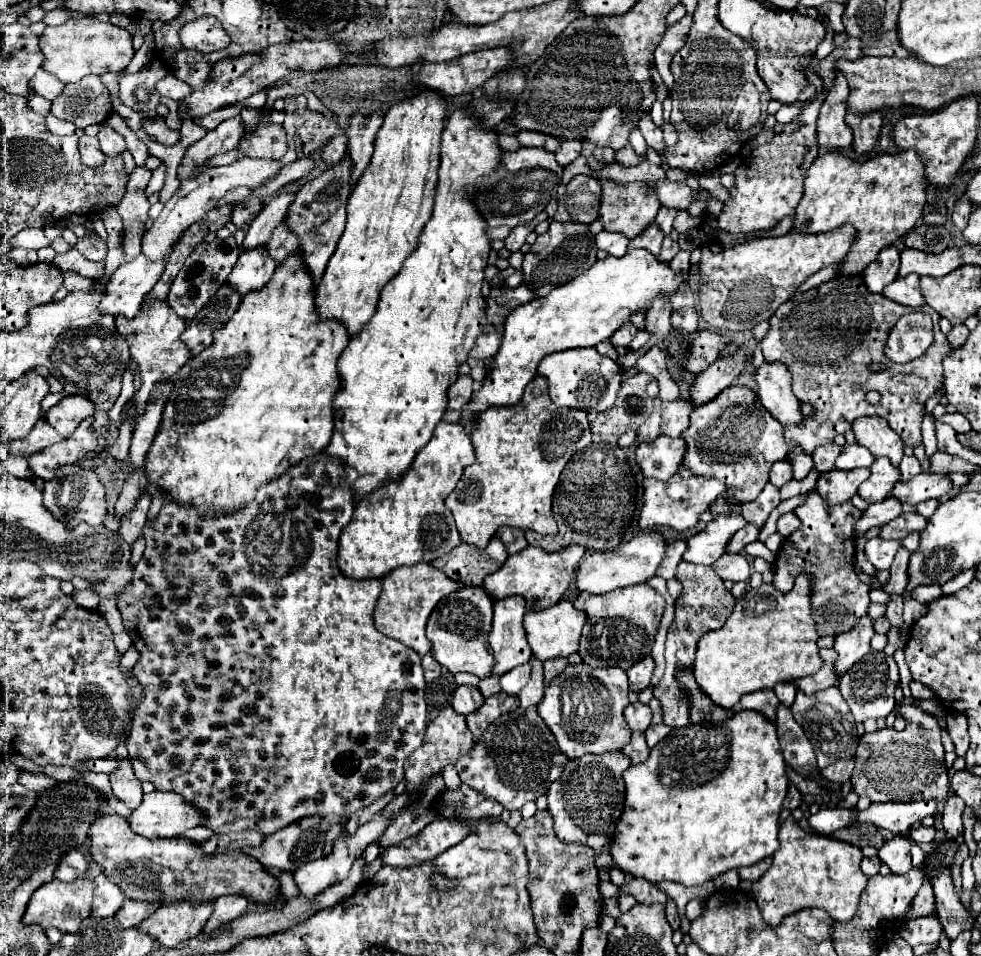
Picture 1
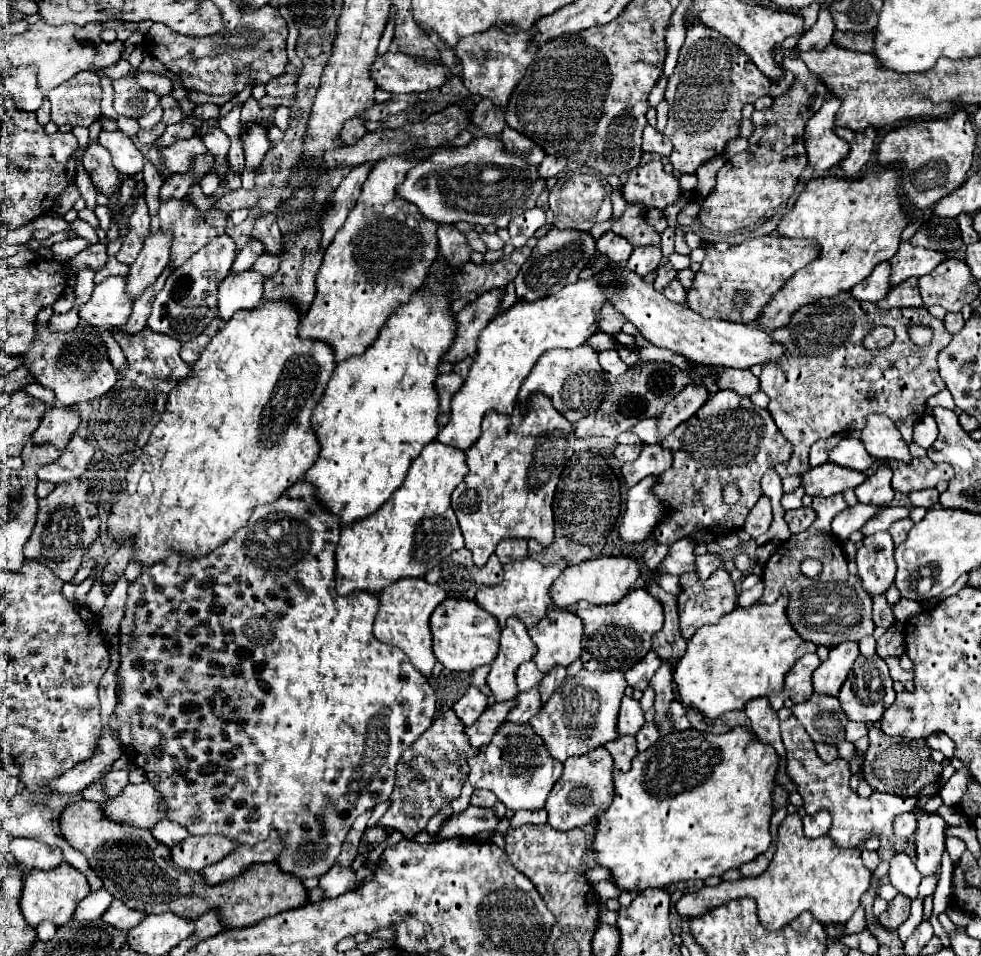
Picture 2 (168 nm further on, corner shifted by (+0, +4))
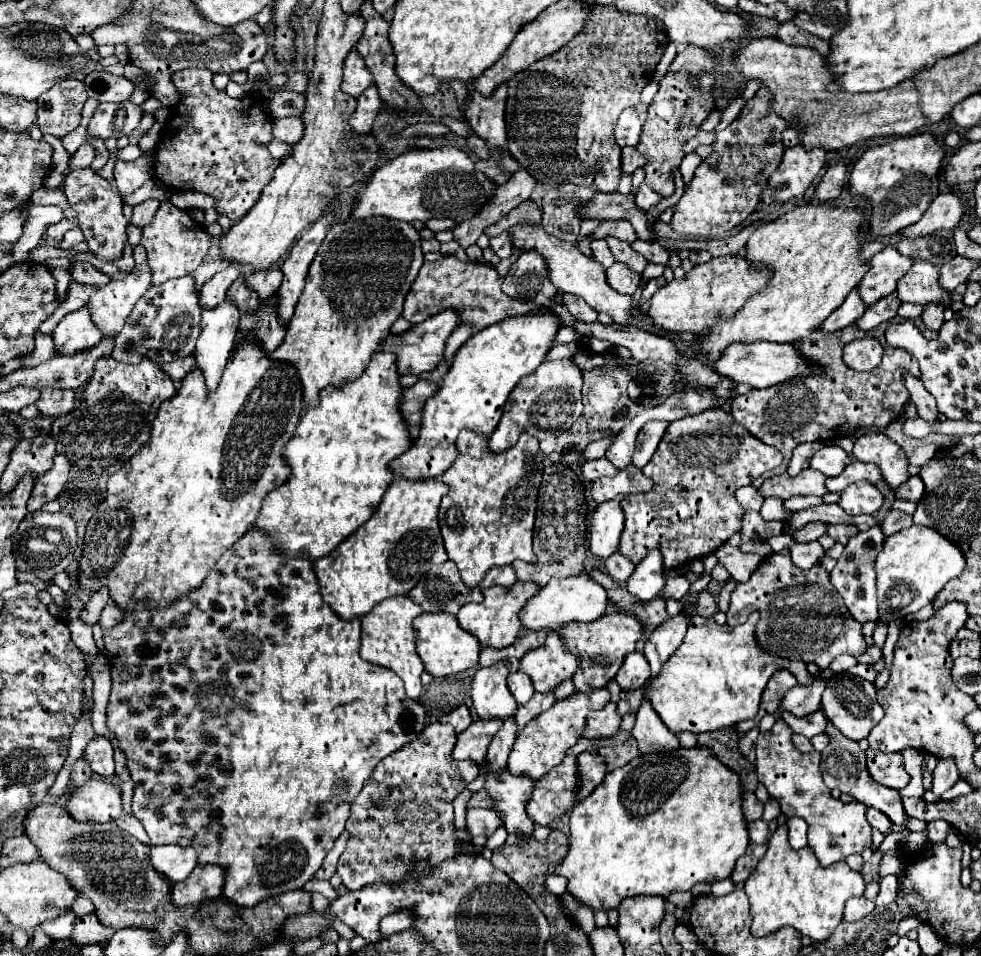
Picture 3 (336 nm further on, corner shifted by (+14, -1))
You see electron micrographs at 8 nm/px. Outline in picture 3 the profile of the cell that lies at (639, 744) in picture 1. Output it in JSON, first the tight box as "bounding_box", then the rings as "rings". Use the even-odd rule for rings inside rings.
{"bounding_box":[577,753,607,801],"rings":[[[581,753],[577,757],[577,775],[581,775],[581,787],[577,791],[577,801],[583,801],[587,795],[591,795],[591,791],[603,781],[607,773],[607,767],[603,763],[603,759],[595,753]]]}

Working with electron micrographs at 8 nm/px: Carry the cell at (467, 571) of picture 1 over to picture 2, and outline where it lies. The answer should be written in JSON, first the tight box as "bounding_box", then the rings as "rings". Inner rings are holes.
{"bounding_box":[425,548,503,600],"rings":[[[463,548],[455,554],[449,554],[439,566],[431,568],[425,574],[425,580],[439,584],[447,592],[447,596],[473,600],[479,586],[493,586],[503,580],[503,568],[497,554],[491,554],[485,566],[475,566],[471,552]]]}

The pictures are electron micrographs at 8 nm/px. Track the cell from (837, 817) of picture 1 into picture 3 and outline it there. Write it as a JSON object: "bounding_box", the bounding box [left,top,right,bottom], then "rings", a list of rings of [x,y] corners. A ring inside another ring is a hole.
{"bounding_box":[787,817,807,849],"rings":[[[797,817],[787,819],[787,829],[789,829],[789,843],[793,849],[801,849],[807,845],[807,823],[803,819]]]}

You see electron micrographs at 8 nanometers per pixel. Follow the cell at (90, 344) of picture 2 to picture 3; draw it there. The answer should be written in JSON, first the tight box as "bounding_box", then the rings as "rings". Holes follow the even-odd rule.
{"bounding_box":[35,389,75,415],"rings":[[[41,389],[41,397],[35,403],[43,415],[63,415],[75,409],[75,391],[71,389]]]}

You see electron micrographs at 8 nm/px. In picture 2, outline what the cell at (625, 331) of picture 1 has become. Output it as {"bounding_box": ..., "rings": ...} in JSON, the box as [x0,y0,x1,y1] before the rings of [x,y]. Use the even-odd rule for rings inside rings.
{"bounding_box":[599,306,627,336],"rings":[[[603,306],[601,308],[601,320],[599,320],[599,330],[609,334],[609,336],[615,336],[621,332],[623,324],[627,322],[627,318],[623,314],[619,314],[619,310],[615,310],[613,306]]]}

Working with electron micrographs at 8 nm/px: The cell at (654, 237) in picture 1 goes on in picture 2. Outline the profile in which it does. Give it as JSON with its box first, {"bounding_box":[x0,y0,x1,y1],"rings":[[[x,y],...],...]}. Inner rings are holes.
{"bounding_box":[627,246,661,276],"rings":[[[637,246],[633,248],[631,258],[627,260],[627,268],[639,276],[649,274],[661,260],[661,248],[659,246]]]}

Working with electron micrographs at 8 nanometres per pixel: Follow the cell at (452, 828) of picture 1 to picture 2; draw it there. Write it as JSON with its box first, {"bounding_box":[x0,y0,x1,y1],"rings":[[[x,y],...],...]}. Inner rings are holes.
{"bounding_box":[433,806,497,840],"rings":[[[469,806],[465,812],[453,812],[433,836],[433,840],[447,840],[451,836],[475,836],[483,830],[495,830],[497,818],[491,808]]]}

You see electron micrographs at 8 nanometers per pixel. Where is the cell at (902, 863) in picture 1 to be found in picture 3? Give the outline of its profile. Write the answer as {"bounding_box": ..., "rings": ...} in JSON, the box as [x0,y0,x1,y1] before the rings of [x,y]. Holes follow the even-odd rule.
{"bounding_box":[875,875,897,909],"rings":[[[887,875],[881,879],[881,891],[875,899],[875,907],[883,909],[887,905],[891,905],[897,897],[897,877],[895,875]]]}

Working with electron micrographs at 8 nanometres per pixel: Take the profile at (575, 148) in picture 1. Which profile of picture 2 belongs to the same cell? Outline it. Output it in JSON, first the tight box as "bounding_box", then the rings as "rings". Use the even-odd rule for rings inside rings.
{"bounding_box":[539,156,567,178],"rings":[[[545,156],[543,162],[539,164],[539,176],[541,176],[541,178],[553,178],[553,176],[557,176],[565,166],[567,166],[567,160]]]}

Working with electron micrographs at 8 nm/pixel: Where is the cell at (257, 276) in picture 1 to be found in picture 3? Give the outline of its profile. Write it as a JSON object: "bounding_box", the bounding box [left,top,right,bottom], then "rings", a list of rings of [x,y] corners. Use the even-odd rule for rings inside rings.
{"bounding_box":[193,301,239,391],"rings":[[[223,301],[215,309],[203,309],[201,335],[197,339],[193,357],[195,367],[201,369],[209,391],[217,389],[227,359],[235,347],[239,325],[239,309],[231,301]]]}

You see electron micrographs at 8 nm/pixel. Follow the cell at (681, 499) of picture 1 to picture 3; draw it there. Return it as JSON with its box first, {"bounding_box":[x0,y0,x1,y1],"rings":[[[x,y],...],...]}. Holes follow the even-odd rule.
{"bounding_box":[589,497,623,559],"rings":[[[621,497],[597,505],[597,509],[591,515],[589,551],[601,559],[607,559],[619,549],[621,527],[623,527],[623,511],[619,501]]]}

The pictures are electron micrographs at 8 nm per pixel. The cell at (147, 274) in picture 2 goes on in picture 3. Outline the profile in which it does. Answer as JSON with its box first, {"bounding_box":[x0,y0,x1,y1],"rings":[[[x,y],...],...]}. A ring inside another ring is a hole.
{"bounding_box":[87,267,151,337],"rings":[[[135,267],[121,281],[111,281],[93,293],[87,301],[93,323],[103,337],[117,337],[131,315],[137,299],[151,287],[149,267]]]}

